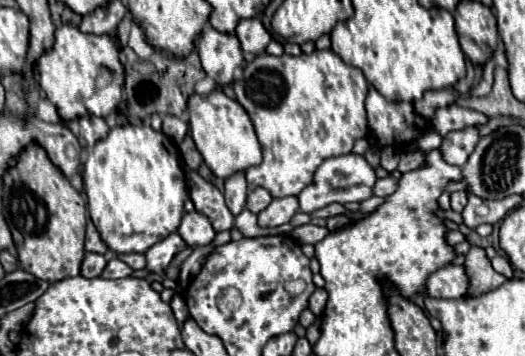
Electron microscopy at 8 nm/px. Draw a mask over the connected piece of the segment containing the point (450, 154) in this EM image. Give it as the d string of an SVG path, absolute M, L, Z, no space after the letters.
M466 128L466 130L456 130L444 136L444 142L440 144L440 154L442 158L452 164L452 166L464 166L468 160L470 152L478 144L478 130L476 128Z

